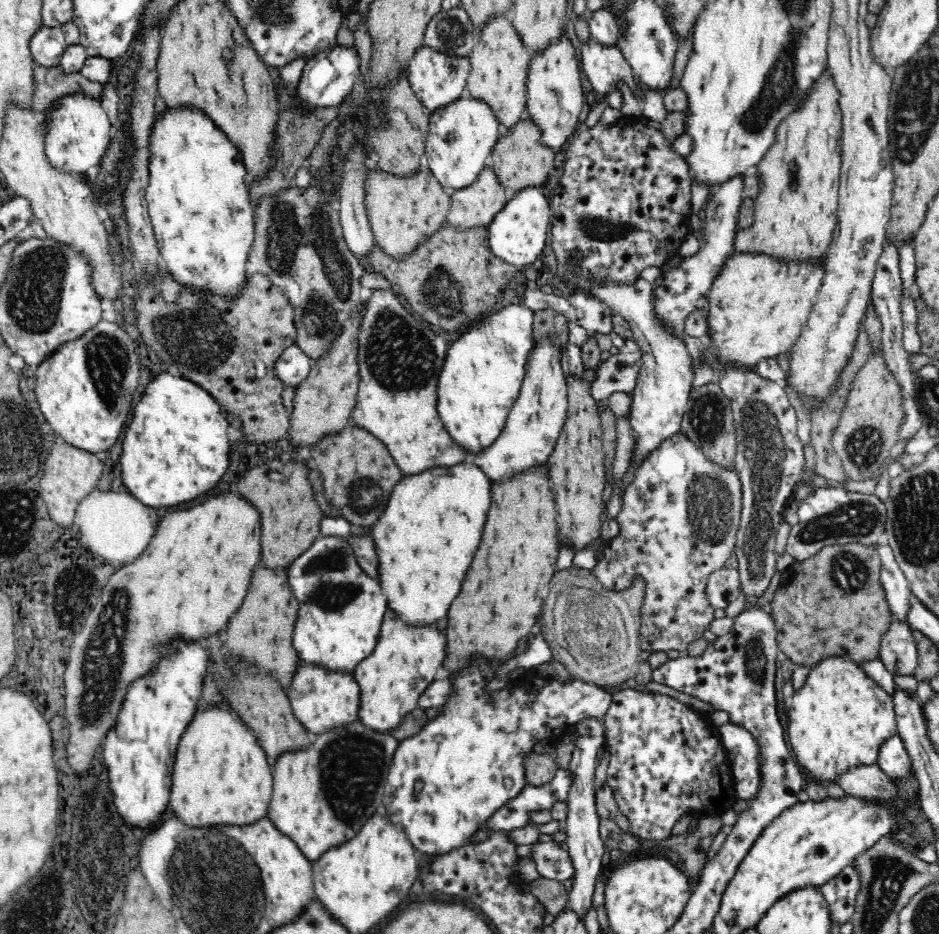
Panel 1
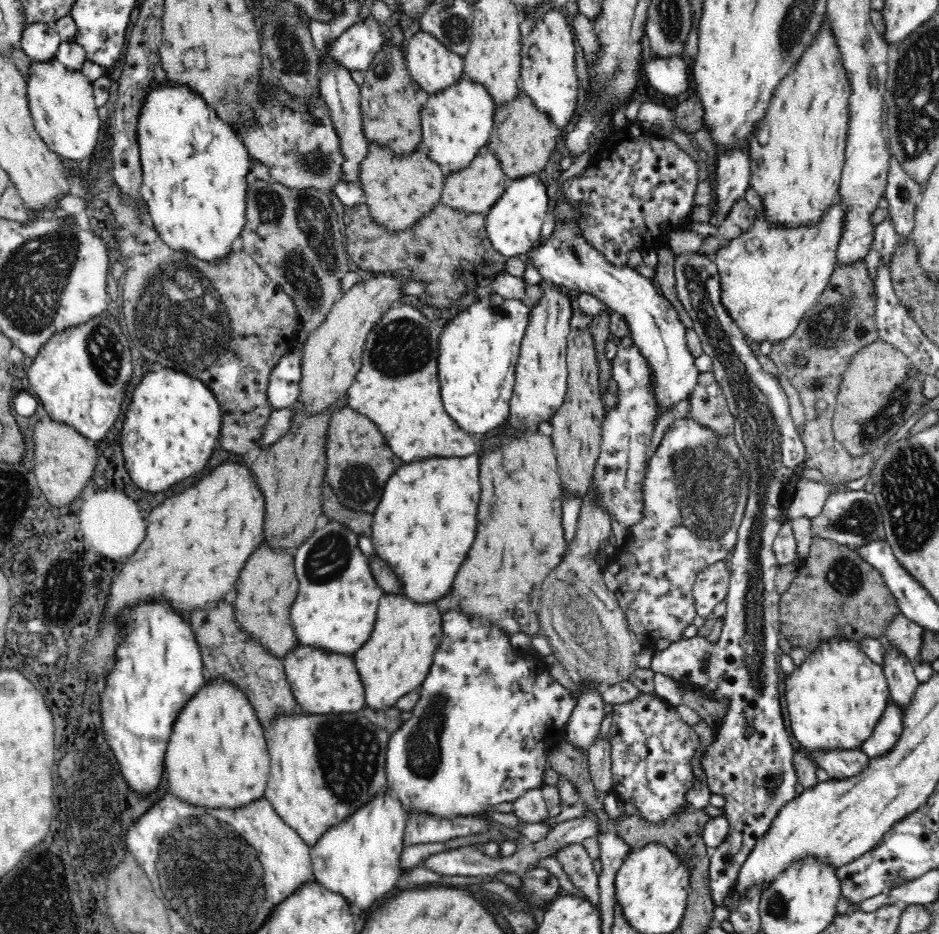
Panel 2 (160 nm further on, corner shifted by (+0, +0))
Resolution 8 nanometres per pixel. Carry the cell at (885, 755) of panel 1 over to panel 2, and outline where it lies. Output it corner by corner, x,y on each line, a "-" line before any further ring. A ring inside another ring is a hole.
890,698
872,730
872,735
860,744
860,750
872,758
890,752
890,748
894,748
894,744
898,742
898,734
903,726
903,714
904,710

